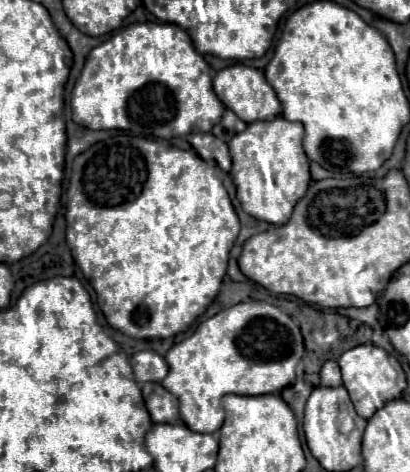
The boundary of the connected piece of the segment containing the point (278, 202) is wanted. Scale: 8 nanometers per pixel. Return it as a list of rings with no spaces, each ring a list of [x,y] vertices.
[[[283,117],[273,121],[255,121],[229,141],[233,157],[231,177],[237,187],[237,199],[247,215],[273,225],[285,225],[293,213],[295,203],[305,195],[311,175],[309,159],[303,151],[303,125],[291,123]]]

